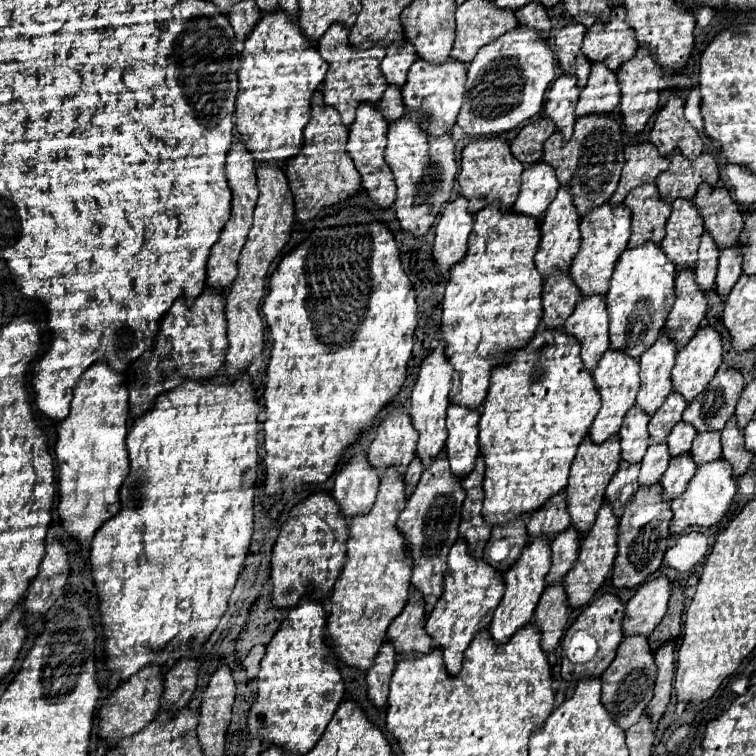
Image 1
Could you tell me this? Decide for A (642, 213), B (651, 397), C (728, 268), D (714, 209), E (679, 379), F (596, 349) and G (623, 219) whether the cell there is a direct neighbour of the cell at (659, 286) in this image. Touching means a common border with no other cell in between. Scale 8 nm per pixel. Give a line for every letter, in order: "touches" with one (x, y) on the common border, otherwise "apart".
A: touches (644, 243)
B: touches (652, 343)
C: apart
D: apart
E: apart
F: touches (608, 321)
G: touches (613, 270)

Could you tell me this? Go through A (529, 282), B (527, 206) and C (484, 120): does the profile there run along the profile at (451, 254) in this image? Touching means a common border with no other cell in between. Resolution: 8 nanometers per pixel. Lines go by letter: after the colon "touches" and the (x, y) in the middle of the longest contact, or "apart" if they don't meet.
A: touches (466, 245)
B: apart
C: apart

